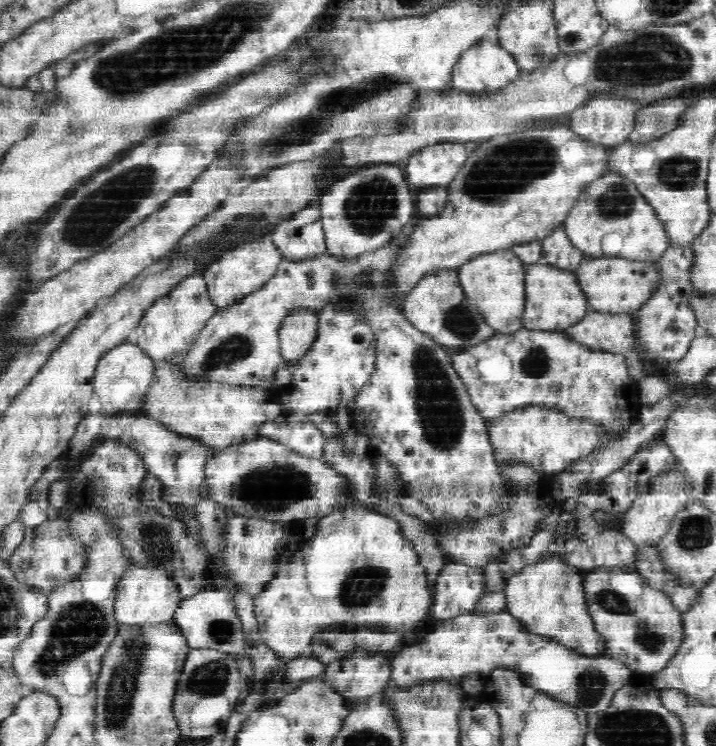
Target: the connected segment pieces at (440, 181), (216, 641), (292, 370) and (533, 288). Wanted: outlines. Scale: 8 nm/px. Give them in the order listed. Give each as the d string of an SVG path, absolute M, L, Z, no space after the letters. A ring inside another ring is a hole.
M438 142L414 152L403 162L410 186L446 186L454 182L468 158L464 143Z
M217 587L203 590L194 596L183 598L172 621L178 623L183 635L188 639L191 649L212 647L214 650L224 651L232 655L240 677L247 684L255 674L255 658L254 653L252 653L255 643L250 639L250 630L246 629L246 626L243 625L243 619L236 613L234 602L234 591L224 592Z
M342 308L336 313L335 319L334 316L324 316L324 310L320 310L316 315L319 318L319 335L315 344L300 364L286 366L285 369L281 366L269 390L279 399L284 412L292 413L292 409L298 414L322 411L332 417L338 405L342 403L348 406L360 388L370 379L376 343L372 329L363 324L361 318L359 328L351 327L356 322L353 310ZM326 320L330 324L322 324ZM334 323L341 328L334 328Z
M538 262L527 266L525 281L527 285L523 326L530 330L566 331L591 312L587 294L580 286L579 277L575 271Z

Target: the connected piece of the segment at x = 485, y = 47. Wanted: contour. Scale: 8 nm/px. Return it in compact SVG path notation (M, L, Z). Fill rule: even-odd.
M492 30L486 34L485 40L480 42L478 46L467 50L455 66L450 88L472 95L480 95L497 91L516 80L522 71L519 61L511 51L504 49L498 42L497 30Z

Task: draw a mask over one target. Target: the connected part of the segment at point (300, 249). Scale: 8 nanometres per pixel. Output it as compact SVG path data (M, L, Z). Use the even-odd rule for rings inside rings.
M318 206L301 210L289 221L276 225L273 241L284 258L310 258L327 246L322 213Z

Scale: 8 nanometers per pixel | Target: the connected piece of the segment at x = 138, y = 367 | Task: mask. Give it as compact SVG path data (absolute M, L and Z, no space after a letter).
M132 337L117 343L106 350L96 362L90 386L98 396L104 412L136 412L142 410L142 402L152 381L152 357L146 354L142 346L138 346Z

